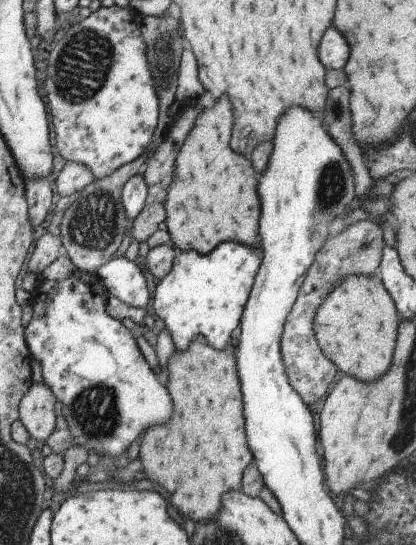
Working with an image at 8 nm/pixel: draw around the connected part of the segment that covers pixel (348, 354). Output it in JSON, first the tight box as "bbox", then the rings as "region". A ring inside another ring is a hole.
{"bbox":[312,273,398,382],"region":[[[353,273],[343,277],[342,281],[337,281],[322,298],[320,305],[314,310],[312,331],[322,355],[335,365],[336,370],[367,382],[386,373],[389,360],[391,360],[391,352],[393,352],[393,344],[395,344],[398,322],[398,312],[395,312],[392,298],[383,288],[379,275]]]}

